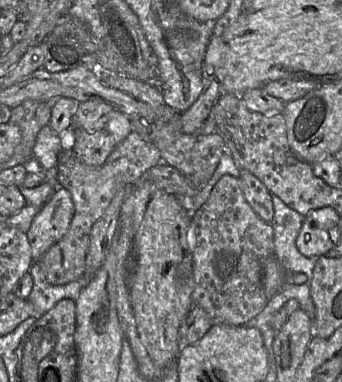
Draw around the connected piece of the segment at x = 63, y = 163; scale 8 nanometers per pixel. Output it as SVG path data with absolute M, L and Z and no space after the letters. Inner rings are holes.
M131 133L117 145L115 150L101 166L83 164L71 146L66 146L58 157L55 167L55 181L71 194L74 215L64 237L52 245L36 263L45 281L51 285L65 285L72 281L87 278L86 255L89 248L90 233L93 225L103 215L115 193L123 186L137 184L151 168L161 163L159 150L145 141L138 133Z

